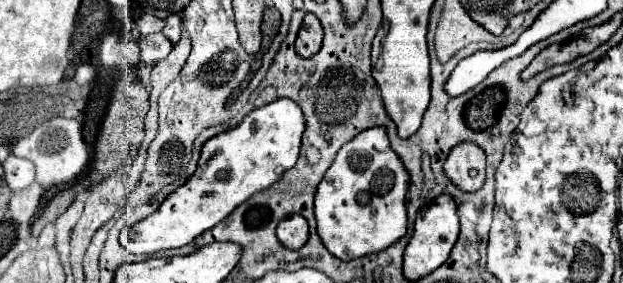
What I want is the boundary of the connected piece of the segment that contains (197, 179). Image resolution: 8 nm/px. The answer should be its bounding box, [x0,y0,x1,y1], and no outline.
[120,97,304,255]

